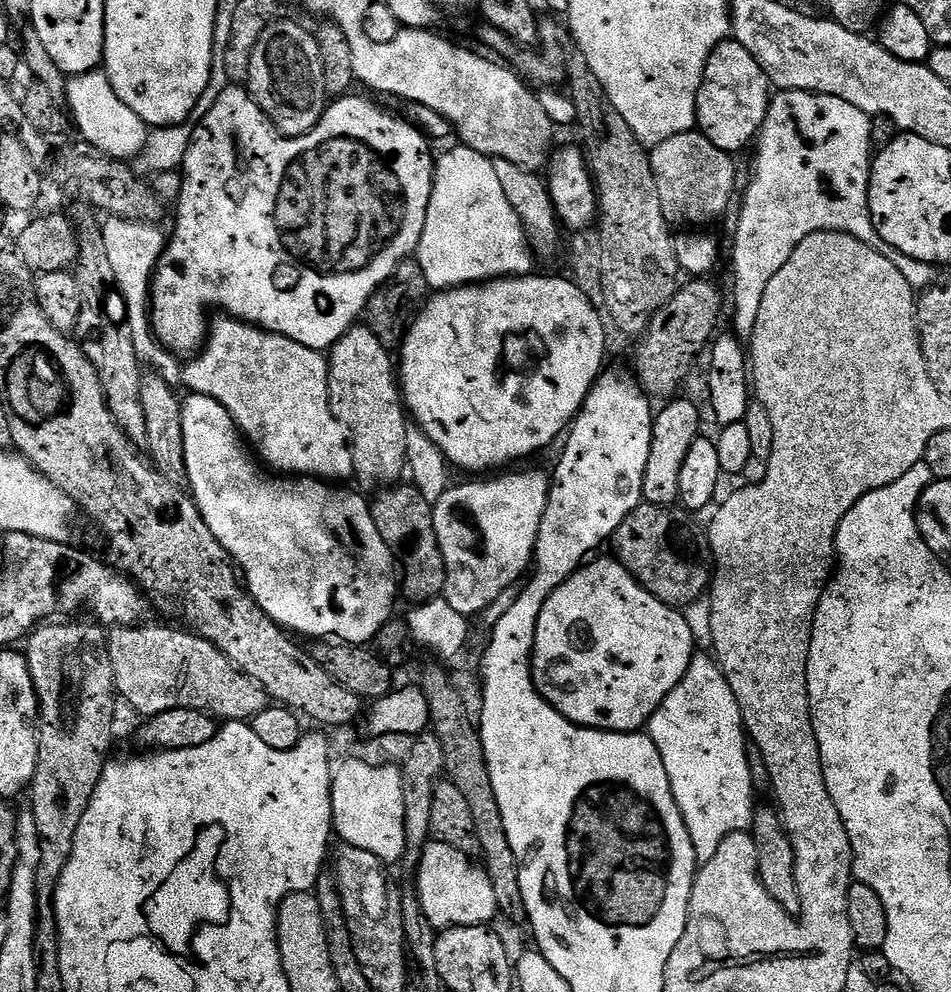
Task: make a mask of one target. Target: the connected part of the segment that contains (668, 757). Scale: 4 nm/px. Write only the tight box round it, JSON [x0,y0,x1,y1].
[646,655,754,865]

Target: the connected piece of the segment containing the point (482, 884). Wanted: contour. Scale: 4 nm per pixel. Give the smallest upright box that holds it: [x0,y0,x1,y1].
[414,842,498,928]

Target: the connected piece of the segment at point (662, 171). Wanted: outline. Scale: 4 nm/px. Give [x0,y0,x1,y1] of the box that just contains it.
[650,130,736,226]

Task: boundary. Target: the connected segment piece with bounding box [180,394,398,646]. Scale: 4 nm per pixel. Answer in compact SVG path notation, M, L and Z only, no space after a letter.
M188 394L183 397L180 409L182 410L182 438L184 439L186 472L188 474L186 484L190 489L190 495L196 501L200 517L206 522L206 526L210 526L210 534L214 534L214 538L218 538L218 542L224 547L225 553L231 557L235 567L242 573L246 591L249 596L256 600L256 605L274 623L297 637L335 638L337 641L345 644L357 646L364 646L369 642L375 641L380 628L388 620L393 619L392 603L395 602L396 596L398 600L398 576L397 573L392 573L393 549L388 541L382 538L382 534L378 534L378 526L372 517L369 501L367 499L363 500L359 496L359 494L361 495L359 491L356 491L357 493L347 492L344 486L333 486L331 483L321 482L319 479L311 476L285 478L280 474L269 474L261 467L257 457L250 451L249 445L246 443L240 429L236 427L236 423L233 422L232 416L226 410L226 406L222 406L214 398Z

